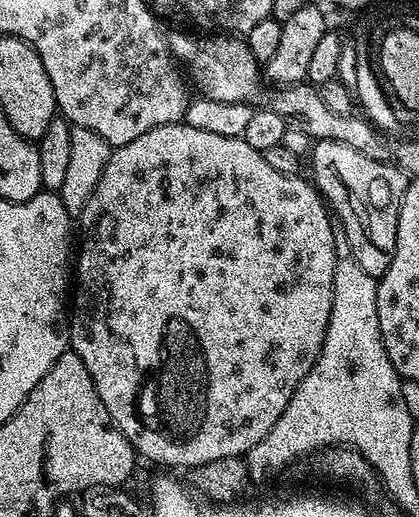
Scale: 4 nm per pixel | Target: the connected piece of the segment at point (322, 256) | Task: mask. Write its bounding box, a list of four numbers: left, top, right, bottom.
[68,124,336,468]

